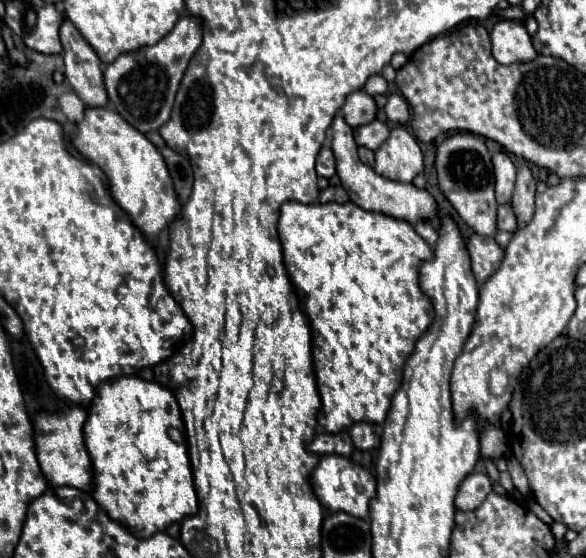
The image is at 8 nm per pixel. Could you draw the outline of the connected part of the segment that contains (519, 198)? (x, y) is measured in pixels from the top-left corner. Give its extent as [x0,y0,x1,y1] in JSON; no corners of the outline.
[513,164,535,226]

